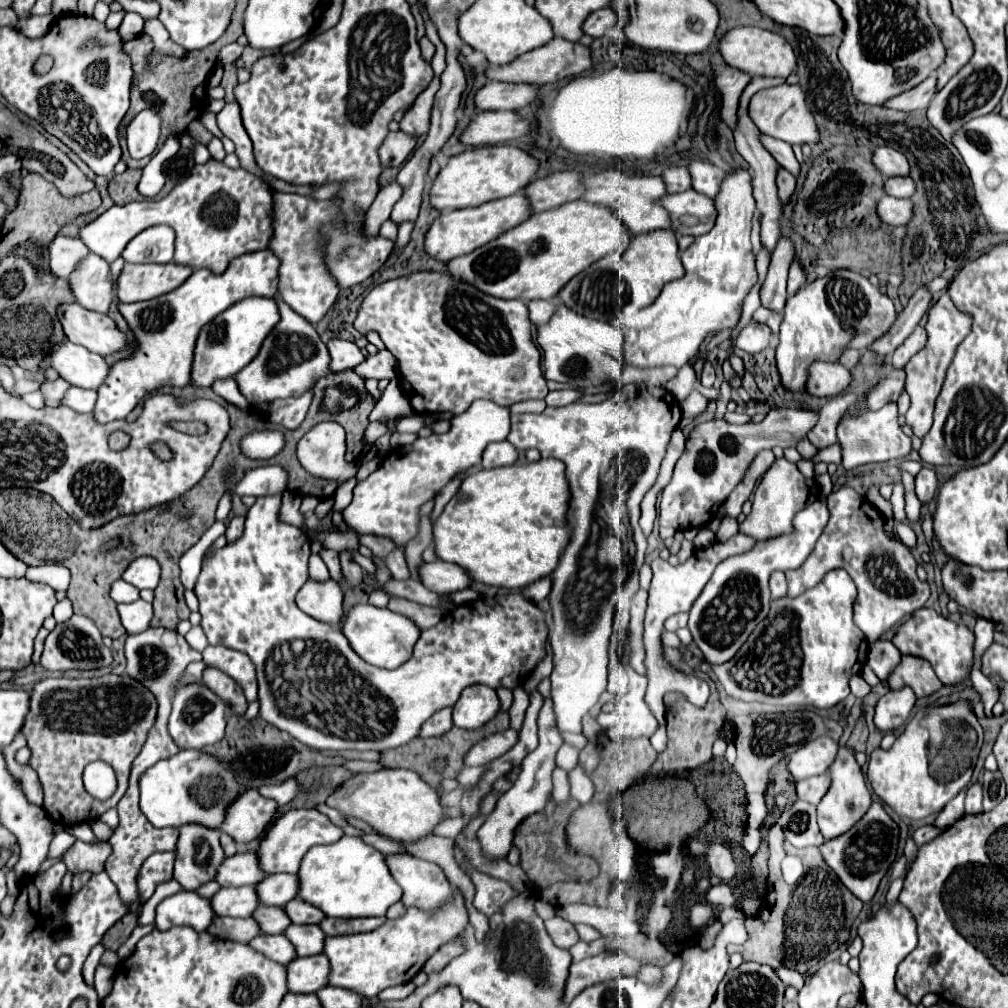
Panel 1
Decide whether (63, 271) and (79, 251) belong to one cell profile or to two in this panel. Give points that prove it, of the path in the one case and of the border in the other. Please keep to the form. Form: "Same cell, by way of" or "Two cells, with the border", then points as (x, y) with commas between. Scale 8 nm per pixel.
Same cell, by way of (68, 261)

